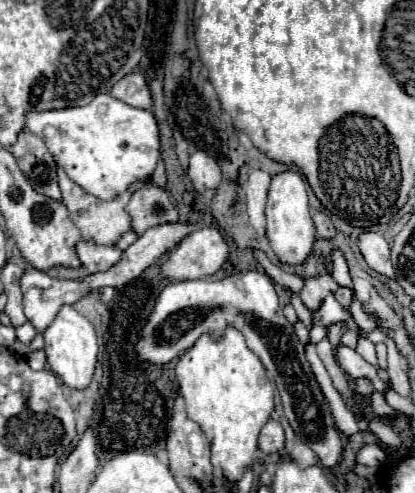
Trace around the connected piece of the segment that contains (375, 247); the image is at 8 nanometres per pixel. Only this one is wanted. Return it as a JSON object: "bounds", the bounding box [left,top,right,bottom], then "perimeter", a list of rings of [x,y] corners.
{"bounds":[359,231,395,279],"perimeter":[[[367,231],[359,237],[359,249],[361,249],[361,255],[365,257],[367,265],[381,273],[383,277],[387,279],[395,279],[395,273],[393,273],[393,265],[389,261],[389,243],[385,241],[385,237],[381,233],[373,233],[373,231]]]}

